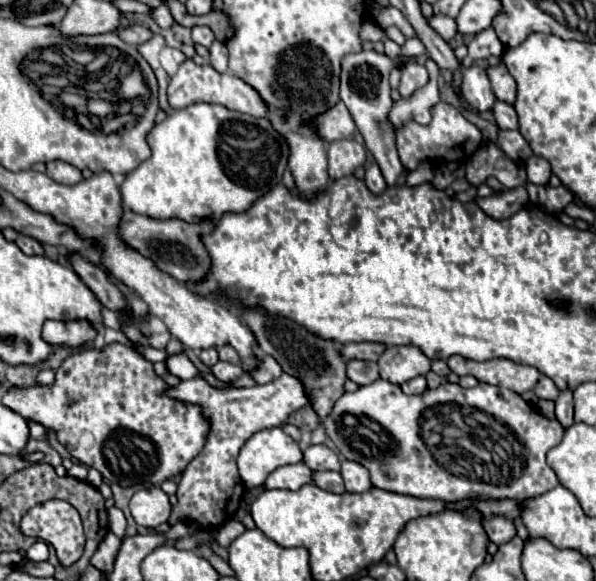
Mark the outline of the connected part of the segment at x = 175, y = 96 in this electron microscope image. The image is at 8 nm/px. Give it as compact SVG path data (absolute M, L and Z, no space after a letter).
M186 59L184 63L180 63L176 75L170 77L168 103L170 103L172 109L182 109L182 107L188 107L188 105L200 103L200 101L218 103L218 105L224 105L228 109L248 113L248 115L254 115L254 117L266 117L266 113L268 113L260 95L250 85L246 85L242 79L234 77L232 73L218 73L208 63L196 65L192 59Z

